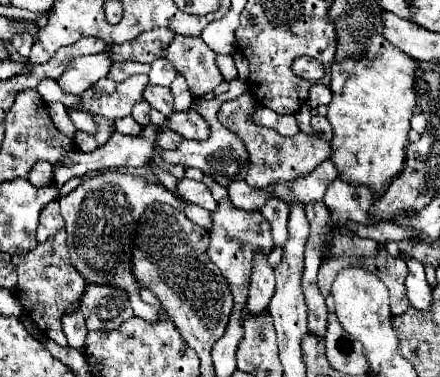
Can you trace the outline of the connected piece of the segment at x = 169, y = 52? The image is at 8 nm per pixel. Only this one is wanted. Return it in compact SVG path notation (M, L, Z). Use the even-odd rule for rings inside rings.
M176 35L166 49L162 49L164 59L168 59L176 73L186 77L192 95L202 97L214 91L222 83L222 75L216 67L216 55L200 37Z

